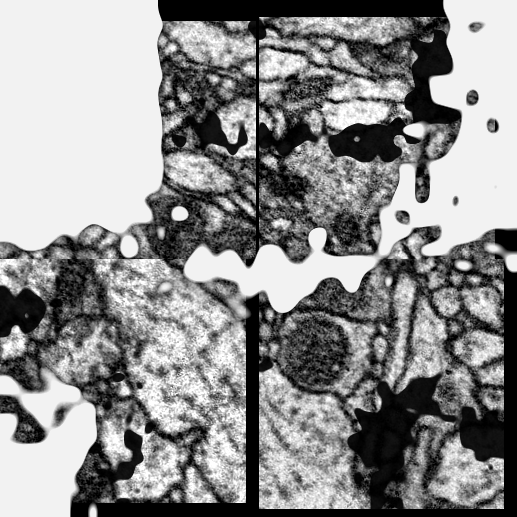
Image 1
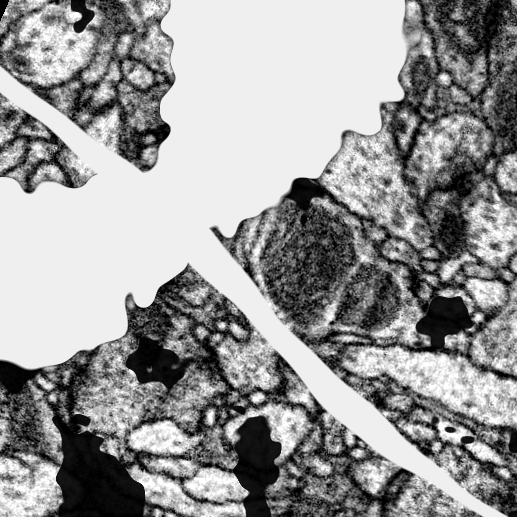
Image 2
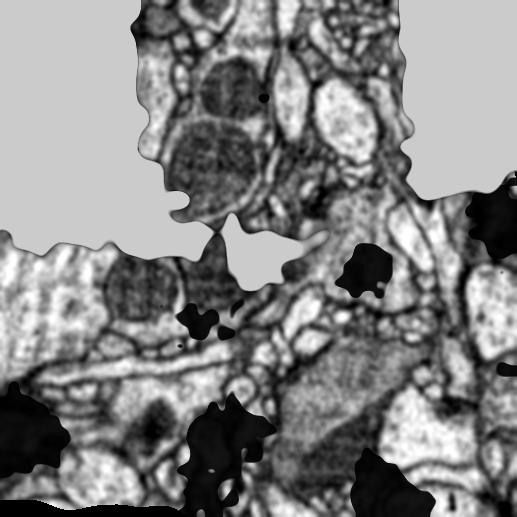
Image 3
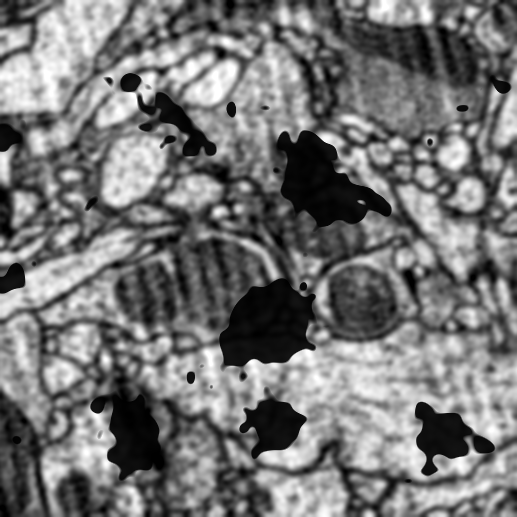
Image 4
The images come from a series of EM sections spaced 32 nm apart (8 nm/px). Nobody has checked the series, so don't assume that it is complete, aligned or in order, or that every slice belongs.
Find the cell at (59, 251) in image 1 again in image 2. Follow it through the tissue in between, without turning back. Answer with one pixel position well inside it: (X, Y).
(479, 270)

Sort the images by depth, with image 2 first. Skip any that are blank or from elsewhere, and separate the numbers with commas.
2, 4, 1, 3

